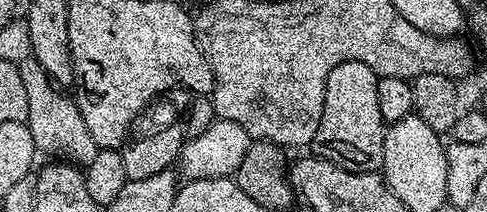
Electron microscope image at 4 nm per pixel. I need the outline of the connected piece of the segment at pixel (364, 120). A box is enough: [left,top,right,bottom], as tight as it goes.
[311,62,387,174]

